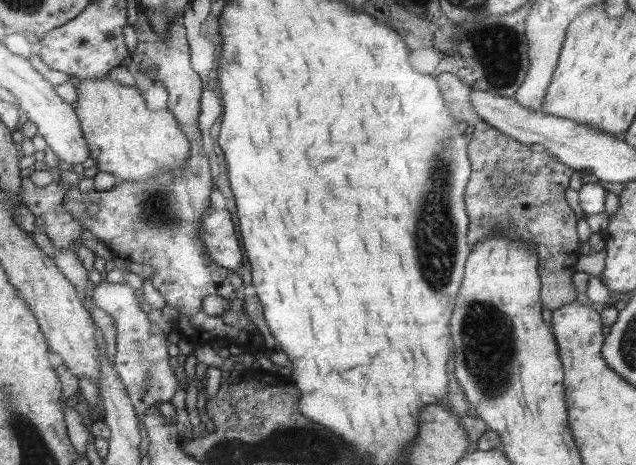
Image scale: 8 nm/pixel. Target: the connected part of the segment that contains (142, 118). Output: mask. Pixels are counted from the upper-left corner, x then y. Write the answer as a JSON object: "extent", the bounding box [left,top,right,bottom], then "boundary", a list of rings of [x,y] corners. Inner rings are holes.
{"extent":[74,76,191,182],"boundary":[[[107,76],[95,79],[80,80],[76,88],[76,102],[74,113],[79,122],[81,135],[89,147],[89,158],[95,163],[98,171],[112,174],[118,182],[145,181],[153,175],[177,171],[185,165],[189,158],[191,147],[180,129],[176,118],[166,110],[154,111],[144,101],[139,89],[133,90],[130,85],[123,86]]]}

